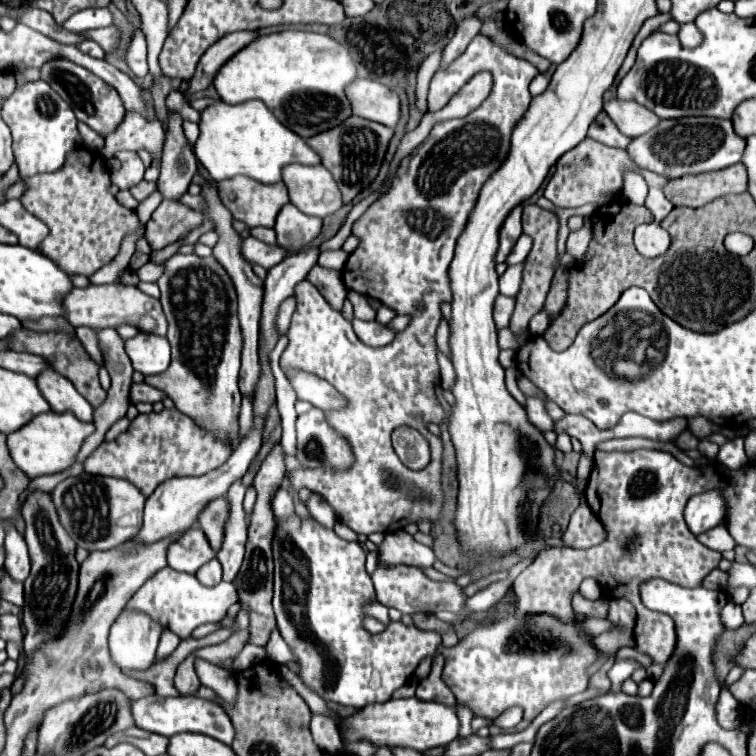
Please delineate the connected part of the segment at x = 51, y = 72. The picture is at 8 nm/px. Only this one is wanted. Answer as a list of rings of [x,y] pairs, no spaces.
[[[54,58],[54,60],[48,60],[40,68],[40,74],[42,74],[42,80],[48,82],[52,86],[52,90],[62,96],[64,102],[68,102],[68,106],[72,108],[76,118],[80,122],[86,122],[100,136],[106,136],[108,132],[112,132],[122,122],[126,110],[122,106],[120,96],[116,94],[116,90],[110,84],[106,84],[104,80],[94,76],[86,68],[74,64],[74,62],[66,60],[66,58]]]

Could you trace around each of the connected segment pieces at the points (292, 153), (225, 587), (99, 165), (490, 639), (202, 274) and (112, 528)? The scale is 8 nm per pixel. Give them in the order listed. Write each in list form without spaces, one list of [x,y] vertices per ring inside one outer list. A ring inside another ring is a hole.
[[[260,100],[236,106],[226,102],[208,106],[200,118],[200,138],[194,144],[194,154],[216,182],[234,176],[248,176],[262,184],[276,184],[282,182],[282,168],[288,164],[312,166],[322,162],[306,140],[280,124]]]
[[[166,566],[160,572],[156,572],[152,578],[148,578],[148,582],[144,582],[144,586],[130,598],[126,608],[150,616],[162,628],[172,630],[180,638],[190,638],[194,628],[208,622],[220,622],[234,602],[238,602],[238,594],[230,582],[204,586],[196,580],[194,574],[178,572]]]
[[[76,148],[66,156],[66,162],[62,170],[56,170],[54,174],[36,174],[32,178],[22,180],[26,184],[26,190],[20,198],[22,206],[40,218],[48,228],[50,234],[42,240],[38,250],[48,256],[50,260],[56,260],[56,264],[66,272],[66,274],[84,274],[92,276],[96,270],[100,270],[104,264],[108,264],[120,250],[120,242],[126,234],[134,232],[138,228],[138,216],[134,210],[128,210],[120,206],[114,198],[114,194],[108,190],[112,180],[110,172],[106,170],[104,160],[94,158],[94,154],[86,148]]]
[[[518,610],[490,624],[478,624],[454,648],[440,646],[440,652],[446,658],[442,678],[454,692],[456,700],[472,708],[474,716],[498,718],[504,710],[520,706],[524,708],[524,720],[534,720],[548,704],[556,700],[584,692],[588,688],[588,668],[602,658],[600,650],[594,646],[594,638],[580,630],[578,618],[562,622],[548,614],[520,616]]]
[[[174,254],[164,262],[164,272],[156,280],[160,286],[160,302],[170,324],[168,342],[172,346],[172,364],[166,372],[156,376],[146,376],[144,382],[160,388],[174,400],[176,408],[182,414],[188,414],[196,426],[216,436],[220,442],[232,448],[230,434],[240,434],[240,390],[238,390],[238,370],[240,370],[240,350],[242,350],[242,334],[236,314],[236,292],[232,280],[226,276],[226,270],[216,262],[214,256],[200,258],[196,254]]]
[[[84,472],[60,482],[52,490],[52,500],[58,508],[60,522],[68,528],[68,534],[86,550],[110,550],[126,540],[132,540],[142,528],[146,496],[132,482],[122,478]]]

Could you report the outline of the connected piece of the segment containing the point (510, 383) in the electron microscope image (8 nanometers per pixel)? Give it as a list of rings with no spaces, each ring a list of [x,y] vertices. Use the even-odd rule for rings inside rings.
[[[512,368],[506,370],[506,386],[508,386],[508,390],[520,400],[520,404],[524,404],[524,394],[520,392],[520,388],[518,388],[518,384],[516,384],[516,372],[514,372]]]

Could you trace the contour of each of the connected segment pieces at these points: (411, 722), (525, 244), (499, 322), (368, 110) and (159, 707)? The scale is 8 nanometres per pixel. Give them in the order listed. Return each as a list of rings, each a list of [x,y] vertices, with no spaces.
[[[402,698],[402,700],[388,700],[384,704],[368,704],[366,708],[358,710],[354,716],[344,720],[350,740],[366,738],[376,746],[406,746],[418,752],[428,748],[446,746],[458,738],[460,720],[454,706],[446,706],[440,702],[426,702],[420,698]]]
[[[522,234],[522,236],[518,238],[518,242],[516,242],[516,246],[514,246],[512,254],[508,256],[506,264],[508,264],[508,266],[514,266],[514,264],[522,264],[522,260],[526,260],[526,256],[528,256],[530,248],[532,248],[532,238],[528,238],[526,234]]]
[[[498,296],[493,308],[493,318],[497,329],[509,326],[510,314],[514,308],[514,298],[506,298],[506,296]]]
[[[358,78],[346,88],[352,112],[360,118],[374,120],[388,128],[396,128],[400,122],[400,98],[388,86]]]
[[[156,694],[146,696],[132,702],[132,716],[138,728],[168,736],[168,738],[180,732],[196,732],[196,734],[208,734],[224,744],[232,744],[234,740],[234,728],[224,708],[196,696],[176,696],[176,698],[160,698]]]

